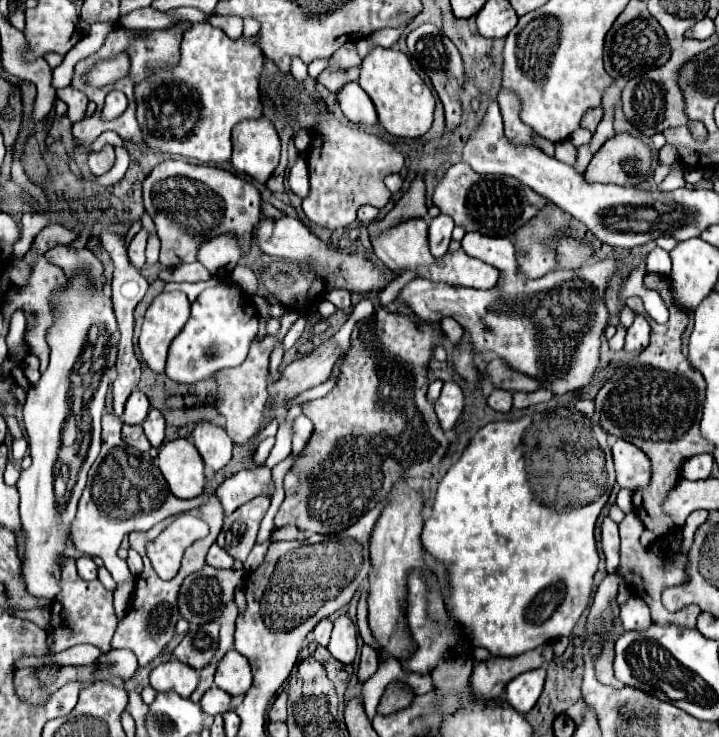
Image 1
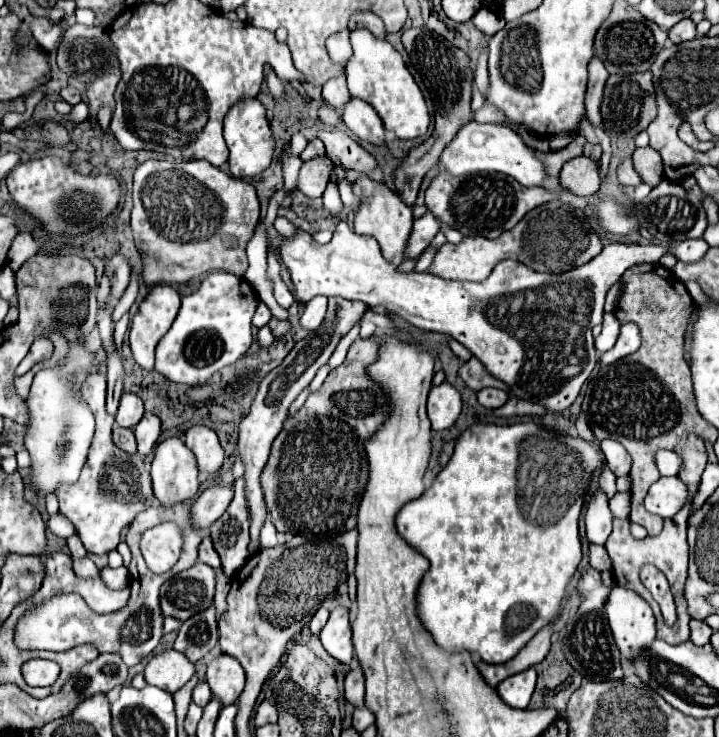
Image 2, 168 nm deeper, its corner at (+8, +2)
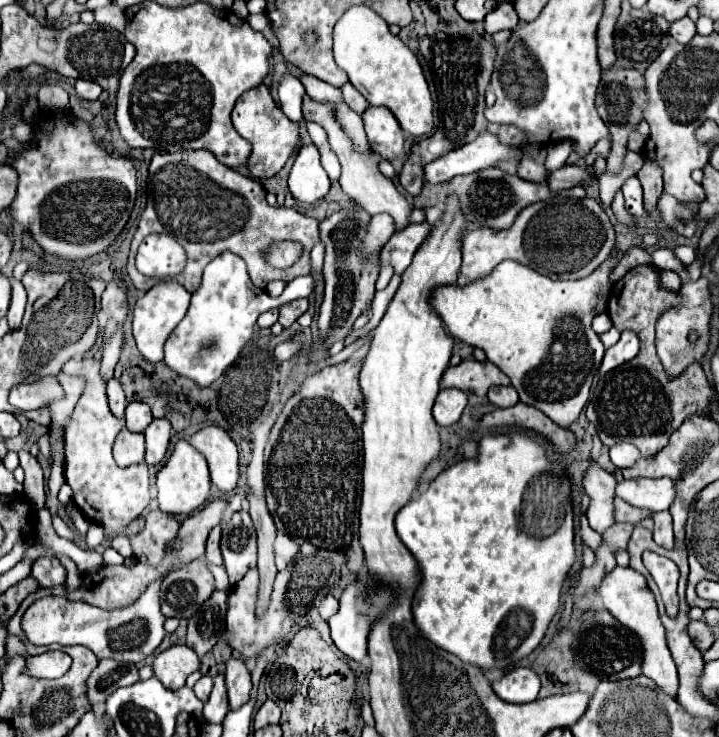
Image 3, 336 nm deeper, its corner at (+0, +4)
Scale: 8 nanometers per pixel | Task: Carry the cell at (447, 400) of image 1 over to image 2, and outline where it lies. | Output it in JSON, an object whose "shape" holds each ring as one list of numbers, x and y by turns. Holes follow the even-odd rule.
{"shape":[[449,384,433,386,427,400,427,416,431,420,433,430,449,428,461,412,461,394]]}

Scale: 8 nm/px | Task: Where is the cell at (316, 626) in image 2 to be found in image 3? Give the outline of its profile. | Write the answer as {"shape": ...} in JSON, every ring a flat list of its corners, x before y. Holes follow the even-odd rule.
{"shape":[[331,594,325,596,325,598,319,602,319,614,321,614,323,620,329,620,337,610,339,610,339,602,337,602]]}

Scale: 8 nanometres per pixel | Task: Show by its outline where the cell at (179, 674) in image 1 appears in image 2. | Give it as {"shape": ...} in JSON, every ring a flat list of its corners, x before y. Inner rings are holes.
{"shape":[[165,650,153,656,145,666,145,680,167,692,177,692,195,674,195,666,177,650]]}

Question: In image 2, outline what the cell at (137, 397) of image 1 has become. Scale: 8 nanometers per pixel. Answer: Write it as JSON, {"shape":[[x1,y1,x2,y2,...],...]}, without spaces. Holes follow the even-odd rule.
{"shape":[[123,394,117,410,117,424,121,428,133,428,143,418,143,402,135,394]]}

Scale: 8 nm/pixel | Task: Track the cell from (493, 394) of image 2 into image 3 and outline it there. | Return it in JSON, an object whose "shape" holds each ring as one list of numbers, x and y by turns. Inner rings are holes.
{"shape":[[493,386,493,388,489,388,487,398,491,404,495,404,499,408,509,408,519,402,519,396,513,386]]}

